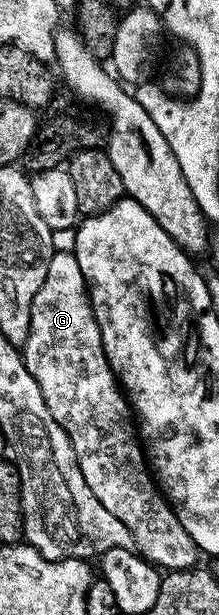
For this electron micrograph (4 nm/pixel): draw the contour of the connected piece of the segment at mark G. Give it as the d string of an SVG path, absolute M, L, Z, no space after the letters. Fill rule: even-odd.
M57 249L53 252L47 277L43 277L43 285L39 285L35 301L31 301L31 321L23 354L25 367L31 377L35 377L43 393L43 401L47 401L47 409L51 409L51 417L55 417L55 421L59 421L67 433L77 454L83 481L91 485L91 493L99 497L99 505L103 505L111 517L119 517L119 521L127 525L136 550L150 563L166 572L190 570L198 562L197 546L195 541L191 541L187 529L179 525L179 517L169 506L168 499L161 494L147 466L145 452L139 442L139 431L131 418L131 404L105 356L101 330L93 312L93 304L89 302L89 289L85 286L83 269L79 269L79 261L73 256L72 250Z

